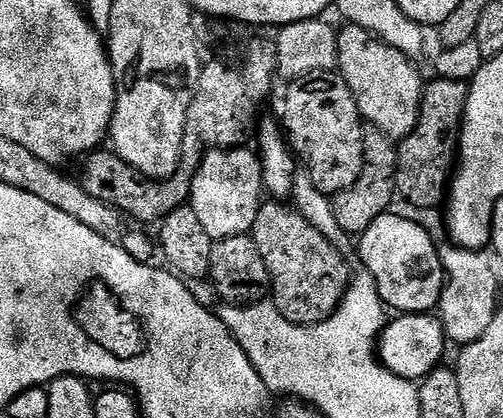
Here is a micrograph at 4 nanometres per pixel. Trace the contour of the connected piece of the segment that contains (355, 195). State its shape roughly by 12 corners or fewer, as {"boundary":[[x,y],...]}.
{"boundary":[[370,127],[362,170],[333,194],[336,223],[360,235],[395,200],[395,142]]}

